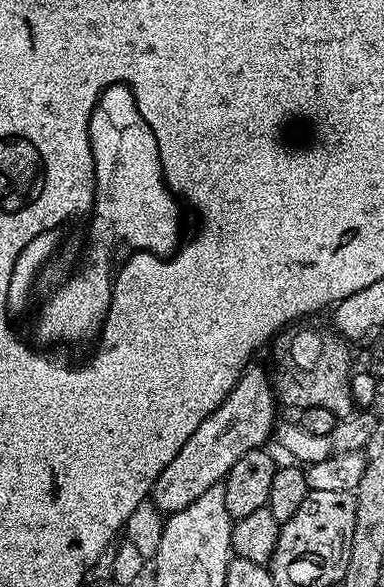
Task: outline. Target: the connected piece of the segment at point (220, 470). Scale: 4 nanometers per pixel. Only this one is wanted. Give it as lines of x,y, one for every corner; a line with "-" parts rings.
250,365
246,369
223,404
219,404
219,408
215,408
215,412
211,412
211,416
207,416
207,420
203,420
195,432
191,432
191,440
179,448
179,456
175,456
175,460
171,460
171,464
159,472
151,491
151,502
162,515
168,516
187,508
187,504
199,500
207,488
224,483
239,456
262,449
265,441
274,437
279,422
279,403
266,367
264,370
257,365

